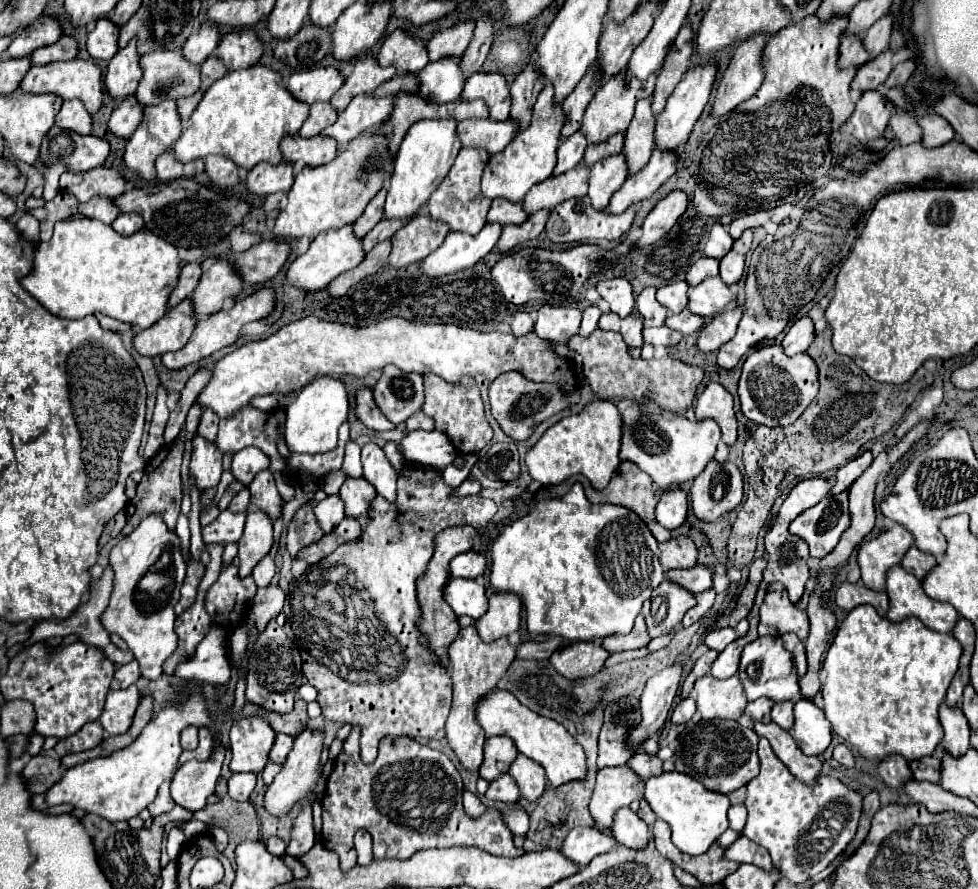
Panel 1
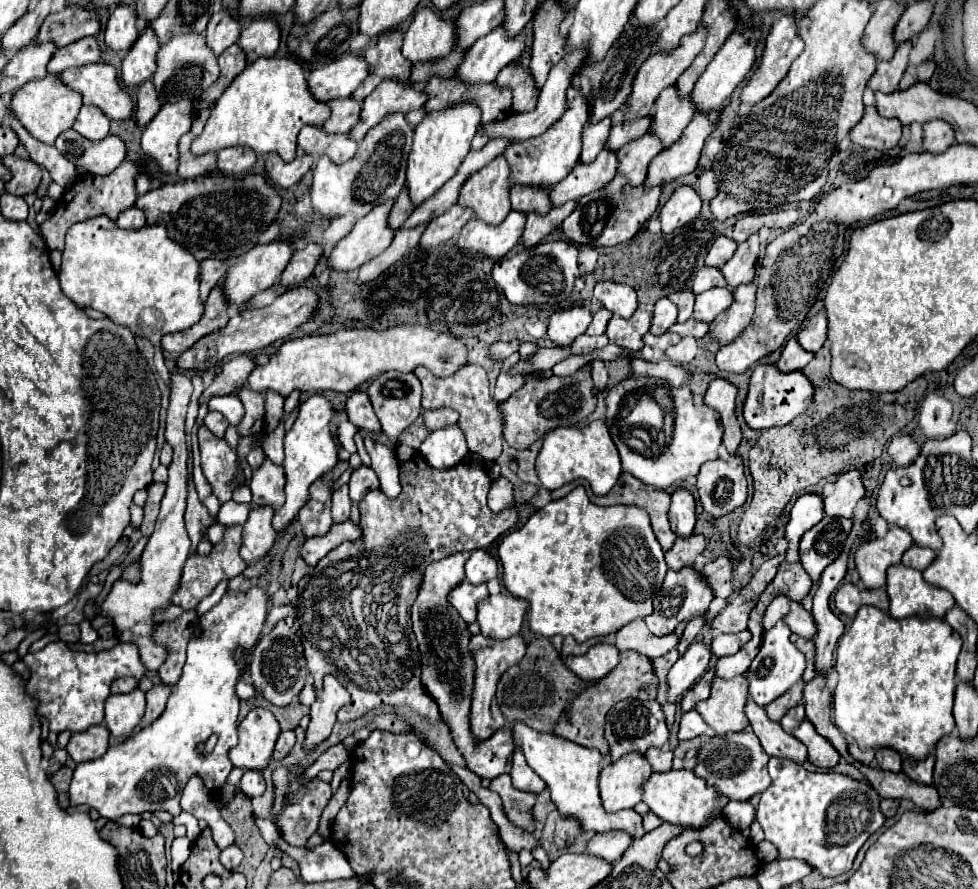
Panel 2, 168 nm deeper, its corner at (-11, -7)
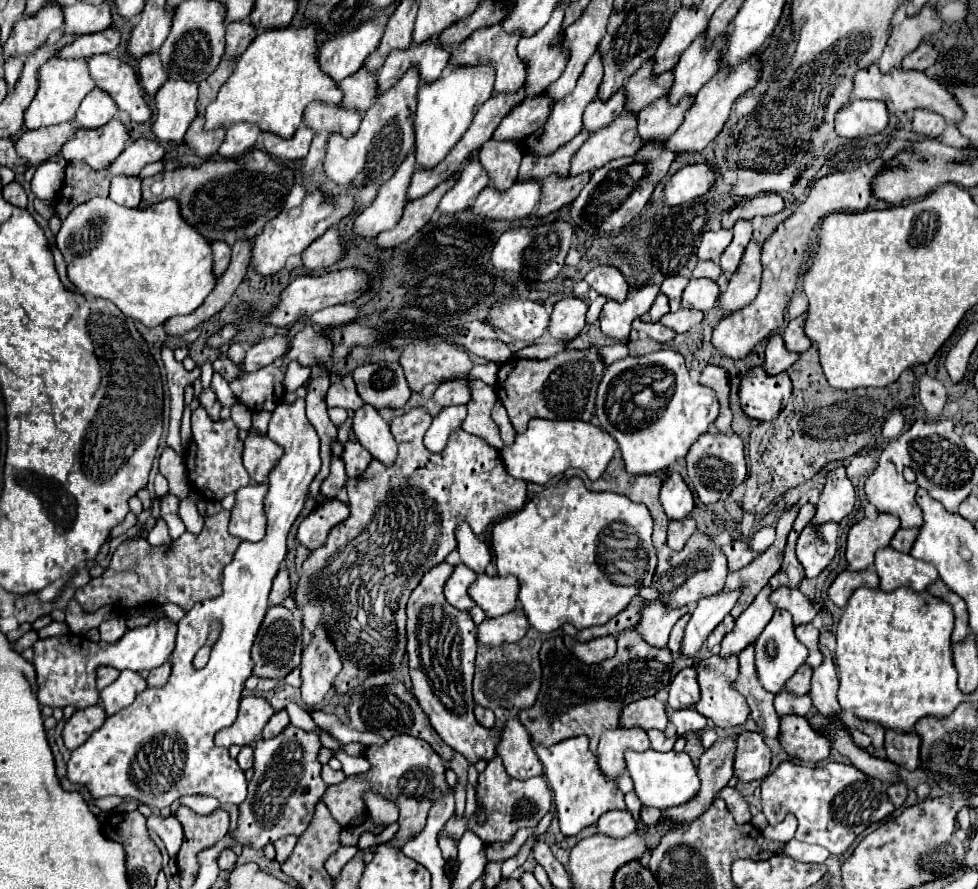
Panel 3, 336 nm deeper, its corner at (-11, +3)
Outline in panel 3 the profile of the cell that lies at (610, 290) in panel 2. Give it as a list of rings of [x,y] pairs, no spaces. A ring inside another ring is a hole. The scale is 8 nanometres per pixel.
[[[596,266],[594,270],[590,270],[584,278],[598,294],[610,298],[610,300],[616,300],[616,302],[624,302],[628,292],[630,292],[630,286],[628,282],[624,280],[622,272],[614,266]]]

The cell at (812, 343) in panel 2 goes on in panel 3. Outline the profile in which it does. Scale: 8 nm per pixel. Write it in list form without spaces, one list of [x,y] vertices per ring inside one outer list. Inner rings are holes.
[[[806,314],[790,320],[784,334],[782,334],[786,348],[792,350],[792,352],[798,352],[798,354],[802,354],[804,350],[808,350],[812,346],[808,336],[804,336],[804,320],[806,320]]]

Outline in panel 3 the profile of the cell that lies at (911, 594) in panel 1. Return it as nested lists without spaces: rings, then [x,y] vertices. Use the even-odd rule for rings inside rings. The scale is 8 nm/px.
[[[880,548],[874,560],[876,572],[880,574],[880,588],[884,592],[892,592],[896,588],[912,588],[916,592],[928,590],[940,576],[936,568],[928,562],[920,562],[910,554],[896,552],[894,548]]]

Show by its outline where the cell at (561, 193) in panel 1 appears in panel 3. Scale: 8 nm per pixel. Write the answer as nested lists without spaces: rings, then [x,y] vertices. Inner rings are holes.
[[[622,112],[610,126],[602,128],[580,146],[580,150],[572,156],[570,176],[594,172],[622,156],[634,156],[640,146],[642,140],[636,134],[636,116]]]

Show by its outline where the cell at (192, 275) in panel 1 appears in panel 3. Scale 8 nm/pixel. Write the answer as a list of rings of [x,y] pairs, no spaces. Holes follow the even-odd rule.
[[[218,240],[218,242],[212,242],[212,252],[214,252],[214,276],[220,278],[230,264],[230,246]]]

